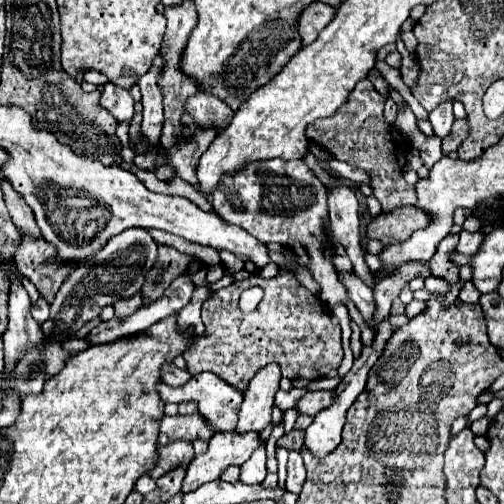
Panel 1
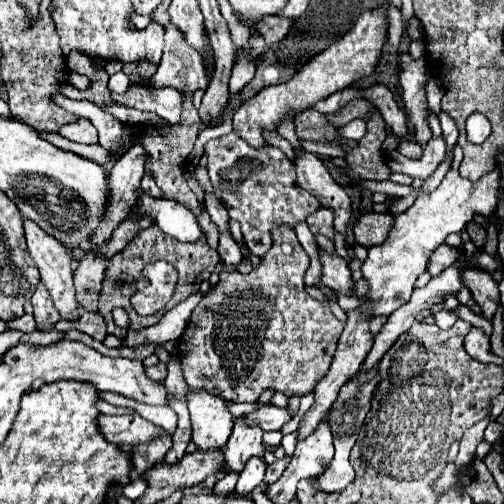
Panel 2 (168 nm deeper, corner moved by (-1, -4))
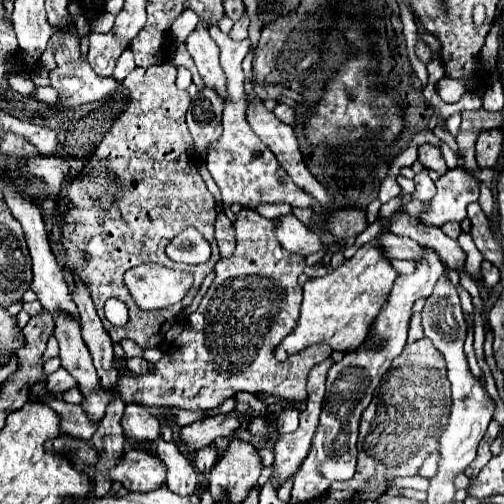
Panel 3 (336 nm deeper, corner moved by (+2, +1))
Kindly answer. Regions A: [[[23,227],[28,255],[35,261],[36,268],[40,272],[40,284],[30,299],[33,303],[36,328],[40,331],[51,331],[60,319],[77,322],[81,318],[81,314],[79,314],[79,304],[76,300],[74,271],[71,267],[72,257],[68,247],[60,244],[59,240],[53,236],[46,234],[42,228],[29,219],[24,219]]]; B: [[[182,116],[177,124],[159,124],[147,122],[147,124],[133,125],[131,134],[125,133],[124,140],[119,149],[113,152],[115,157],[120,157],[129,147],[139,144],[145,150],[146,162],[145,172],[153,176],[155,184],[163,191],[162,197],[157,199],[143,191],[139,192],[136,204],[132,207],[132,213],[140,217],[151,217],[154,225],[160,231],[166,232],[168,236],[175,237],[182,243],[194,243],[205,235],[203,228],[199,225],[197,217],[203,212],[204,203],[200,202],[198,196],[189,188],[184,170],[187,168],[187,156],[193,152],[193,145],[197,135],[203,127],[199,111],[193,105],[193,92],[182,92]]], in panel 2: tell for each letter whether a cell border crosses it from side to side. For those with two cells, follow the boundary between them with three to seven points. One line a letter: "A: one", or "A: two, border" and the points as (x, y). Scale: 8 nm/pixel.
A: two, border (40, 283), (47, 290), (60, 318)
B: two, border (163, 198), (175, 199), (189, 209), (196, 217)

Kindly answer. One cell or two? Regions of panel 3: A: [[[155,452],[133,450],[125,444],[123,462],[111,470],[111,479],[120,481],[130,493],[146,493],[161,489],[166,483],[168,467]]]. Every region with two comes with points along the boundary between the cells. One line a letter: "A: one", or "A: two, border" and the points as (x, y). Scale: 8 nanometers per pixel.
A: one

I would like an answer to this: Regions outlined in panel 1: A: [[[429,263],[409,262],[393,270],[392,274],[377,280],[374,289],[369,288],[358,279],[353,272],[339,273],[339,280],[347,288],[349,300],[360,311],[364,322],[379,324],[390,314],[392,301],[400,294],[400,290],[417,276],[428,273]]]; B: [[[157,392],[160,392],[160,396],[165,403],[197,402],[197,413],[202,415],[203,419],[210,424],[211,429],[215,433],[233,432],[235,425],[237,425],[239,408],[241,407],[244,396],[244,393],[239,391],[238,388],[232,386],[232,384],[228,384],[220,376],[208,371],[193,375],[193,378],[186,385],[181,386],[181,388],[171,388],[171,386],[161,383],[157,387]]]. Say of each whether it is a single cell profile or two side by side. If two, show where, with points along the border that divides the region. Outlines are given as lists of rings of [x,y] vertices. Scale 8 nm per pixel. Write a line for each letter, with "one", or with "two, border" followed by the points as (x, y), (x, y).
A: two, border (373, 289), (374, 306), (373, 322)
B: one

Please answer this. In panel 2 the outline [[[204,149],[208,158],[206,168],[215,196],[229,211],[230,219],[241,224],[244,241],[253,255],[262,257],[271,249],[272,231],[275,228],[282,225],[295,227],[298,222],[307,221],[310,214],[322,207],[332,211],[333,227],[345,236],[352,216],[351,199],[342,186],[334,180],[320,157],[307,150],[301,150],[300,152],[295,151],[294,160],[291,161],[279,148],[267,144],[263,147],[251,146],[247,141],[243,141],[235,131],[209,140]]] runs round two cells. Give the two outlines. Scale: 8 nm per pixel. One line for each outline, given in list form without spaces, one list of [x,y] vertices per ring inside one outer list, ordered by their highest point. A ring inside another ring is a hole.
[[[233,131],[226,136],[223,135],[220,138],[209,140],[204,149],[208,158],[206,168],[215,196],[221,200],[224,207],[229,211],[230,219],[241,224],[244,241],[253,255],[262,257],[271,249],[272,231],[275,228],[282,225],[295,227],[298,222],[307,221],[310,214],[322,208],[321,203],[315,199],[315,196],[295,184],[295,165],[279,148],[267,144],[263,147],[251,146]]]
[[[301,150],[295,151],[292,163],[295,165],[295,184],[315,196],[322,207],[332,211],[333,227],[345,236],[352,216],[351,199],[334,180],[323,159],[307,150]]]

